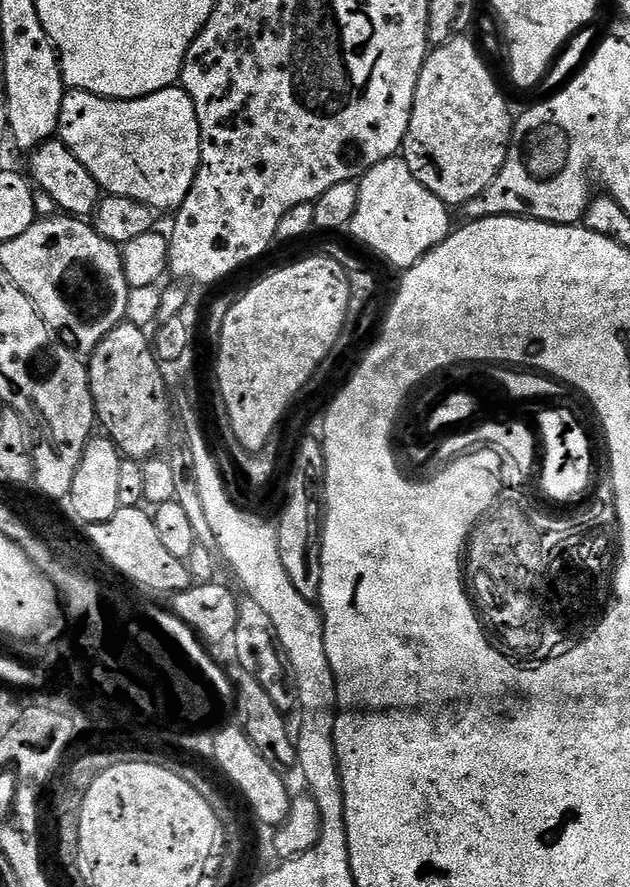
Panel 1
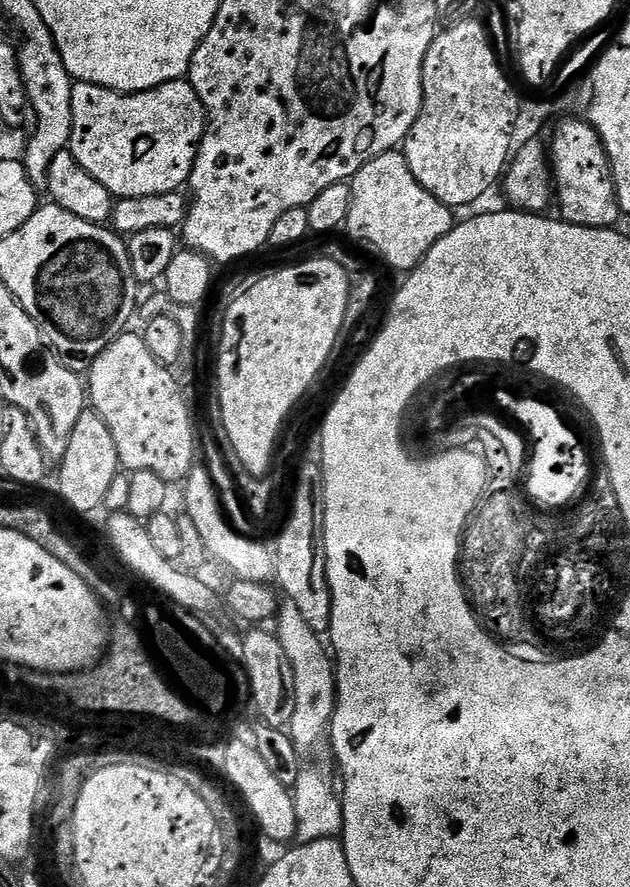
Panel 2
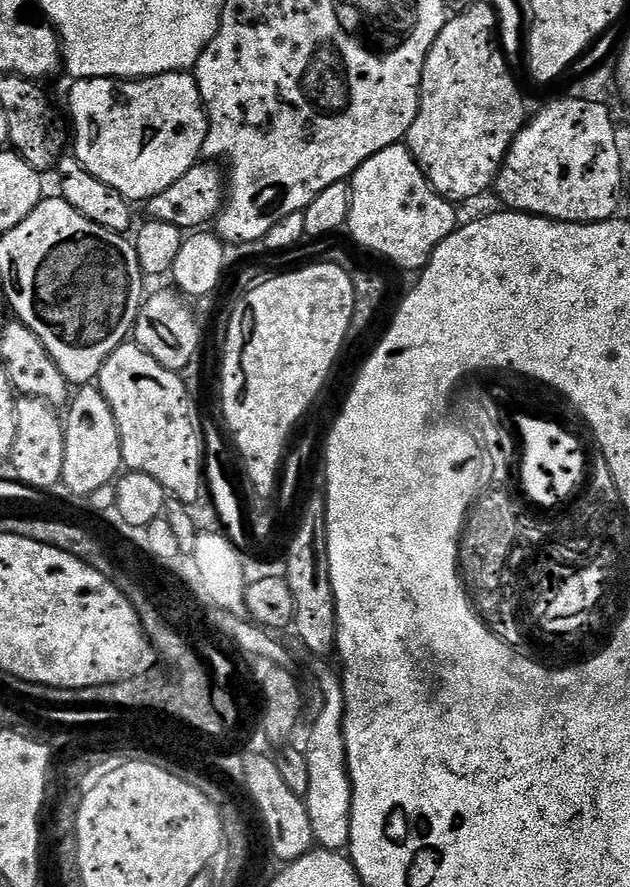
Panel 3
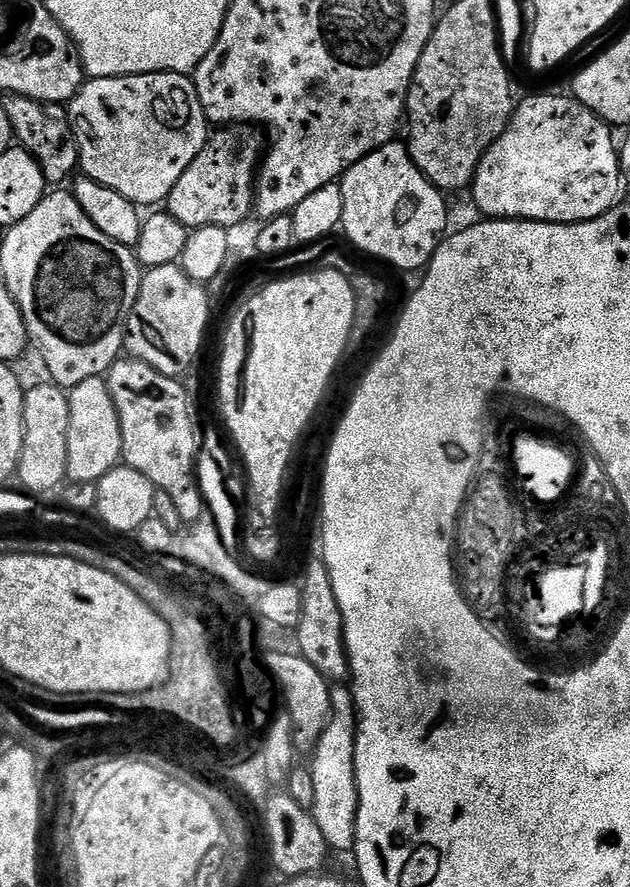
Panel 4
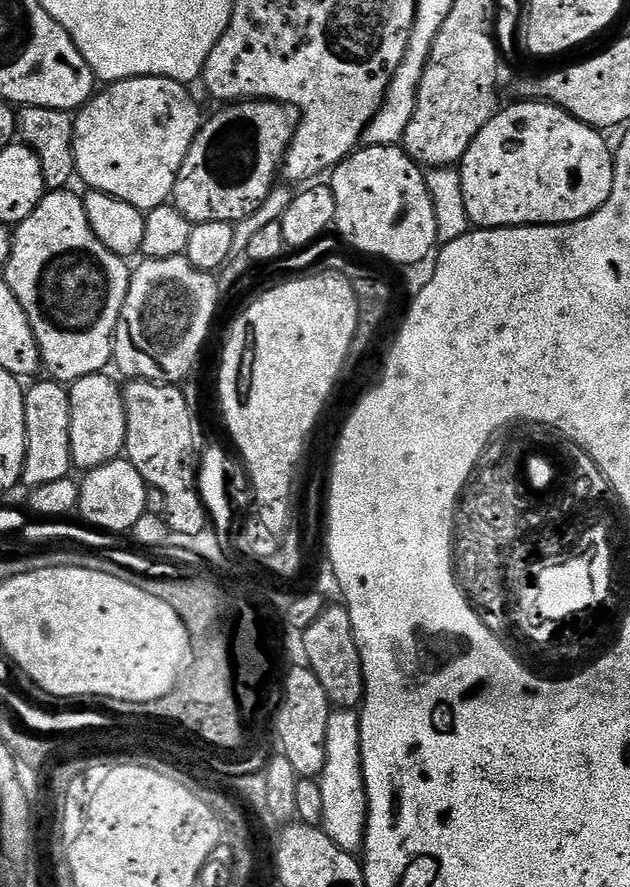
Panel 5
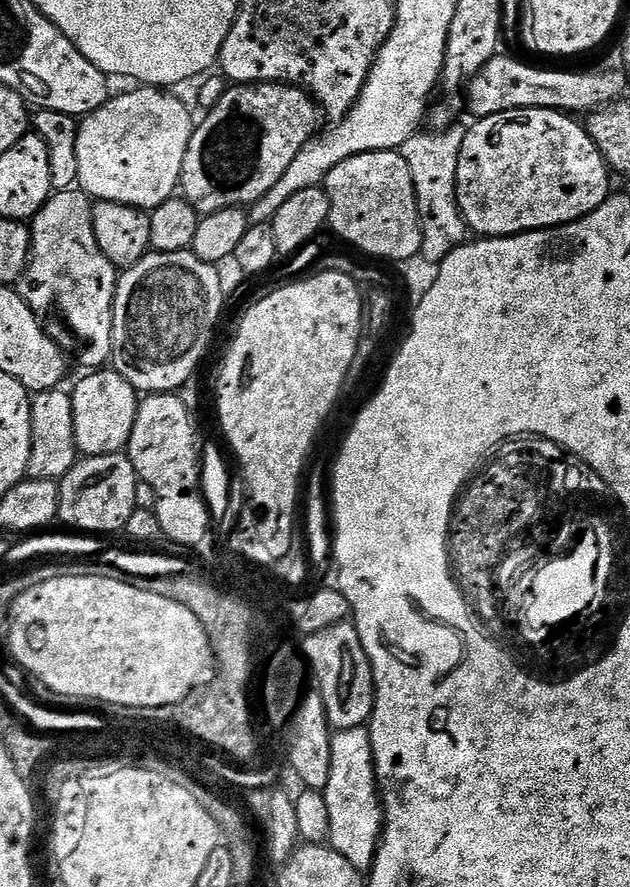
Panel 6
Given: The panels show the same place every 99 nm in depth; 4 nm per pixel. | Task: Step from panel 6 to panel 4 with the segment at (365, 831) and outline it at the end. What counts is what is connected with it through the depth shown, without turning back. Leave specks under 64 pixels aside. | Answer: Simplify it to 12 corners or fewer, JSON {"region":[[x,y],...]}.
{"region":[[332,688],[311,749],[310,809],[333,853],[356,846],[356,704]]}

